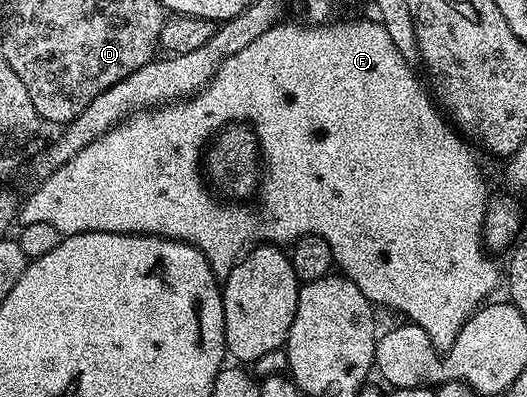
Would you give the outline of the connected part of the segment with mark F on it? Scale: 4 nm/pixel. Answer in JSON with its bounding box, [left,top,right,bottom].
[18,20,502,351]

